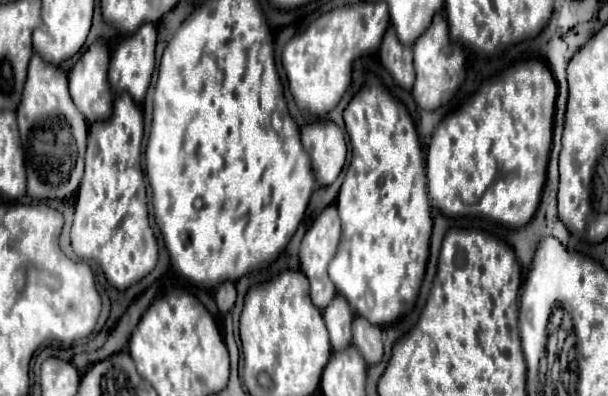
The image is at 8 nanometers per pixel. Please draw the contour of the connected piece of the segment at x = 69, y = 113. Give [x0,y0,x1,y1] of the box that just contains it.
[18,53,88,199]

